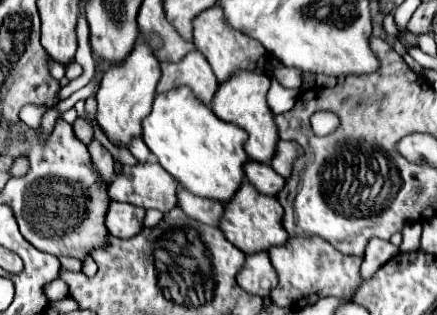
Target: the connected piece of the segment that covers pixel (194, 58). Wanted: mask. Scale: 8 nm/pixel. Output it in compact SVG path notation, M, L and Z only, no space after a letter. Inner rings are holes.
M190 51L182 61L178 63L160 63L162 69L162 77L158 81L156 91L168 91L170 87L180 87L186 85L194 91L194 95L198 95L198 99L202 103L210 103L212 95L216 93L218 87L218 79L212 73L206 57L198 51Z

